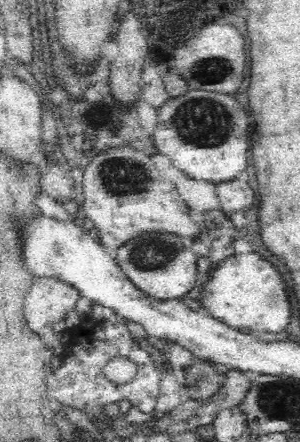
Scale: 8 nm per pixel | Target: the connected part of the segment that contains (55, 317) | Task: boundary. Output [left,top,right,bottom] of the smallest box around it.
[25,277,83,358]

